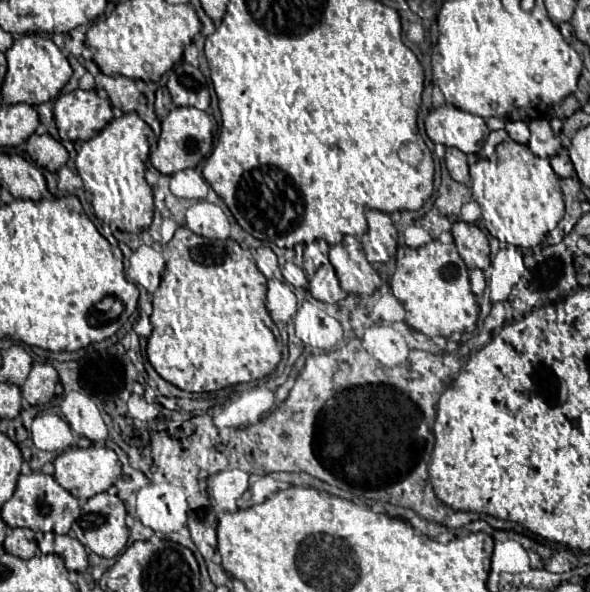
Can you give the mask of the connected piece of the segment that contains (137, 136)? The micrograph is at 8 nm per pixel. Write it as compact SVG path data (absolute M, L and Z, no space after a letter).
M126 113L122 119L110 121L96 137L82 143L76 157L76 169L82 177L84 189L92 195L94 213L102 223L128 233L142 233L150 227L154 201L152 189L144 179L144 171L148 141L151 142L153 137L152 129L136 113Z

